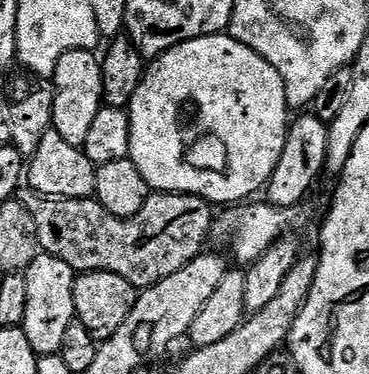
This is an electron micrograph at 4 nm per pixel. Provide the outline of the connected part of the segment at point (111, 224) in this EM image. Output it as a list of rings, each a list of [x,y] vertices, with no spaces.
[[[27,193],[22,196],[22,203],[33,215],[36,222],[37,241],[39,250],[44,255],[52,255],[65,265],[69,265],[77,273],[85,271],[108,271],[117,273],[117,277],[125,277],[136,289],[152,287],[157,281],[177,273],[189,261],[204,254],[207,235],[213,231],[212,204],[205,199],[198,199],[195,195],[177,195],[174,193],[152,193],[149,201],[145,201],[145,209],[128,219],[113,217],[100,205],[99,200],[90,199],[53,199],[50,197],[36,197]]]

